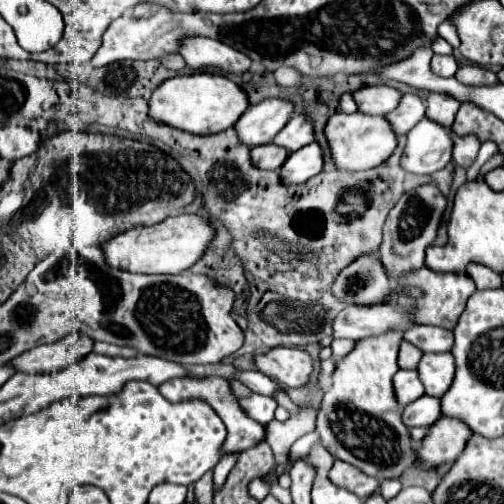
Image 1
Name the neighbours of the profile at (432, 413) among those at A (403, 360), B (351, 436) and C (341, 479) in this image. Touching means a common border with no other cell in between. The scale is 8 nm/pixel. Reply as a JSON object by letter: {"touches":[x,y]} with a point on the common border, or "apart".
{"A":"apart","B":{"touches":[402,419]},"C":"apart"}

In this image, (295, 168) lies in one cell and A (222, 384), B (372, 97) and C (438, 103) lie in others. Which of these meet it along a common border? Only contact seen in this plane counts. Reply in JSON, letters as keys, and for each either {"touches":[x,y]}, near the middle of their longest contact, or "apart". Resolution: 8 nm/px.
{"A":"apart","B":"apart","C":"apart"}

